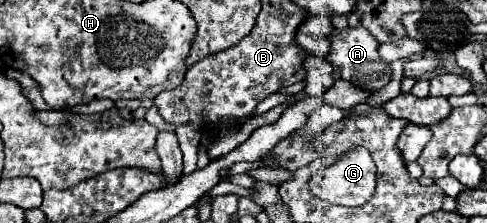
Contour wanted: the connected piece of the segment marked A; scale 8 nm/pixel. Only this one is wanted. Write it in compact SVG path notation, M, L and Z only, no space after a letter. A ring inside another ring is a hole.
M360 27L332 29L328 41L330 41L328 61L334 69L340 69L342 79L352 81L354 85L368 85L368 89L382 89L390 81L390 65L380 61L378 41L366 29Z

